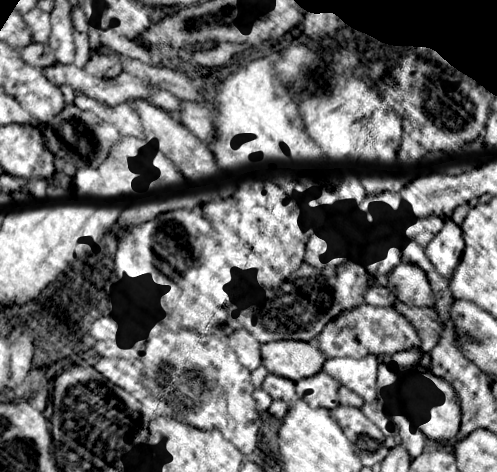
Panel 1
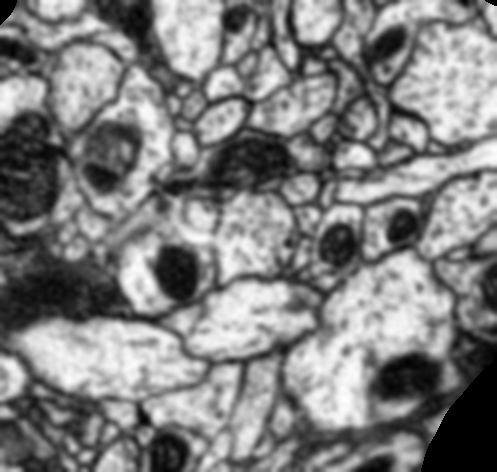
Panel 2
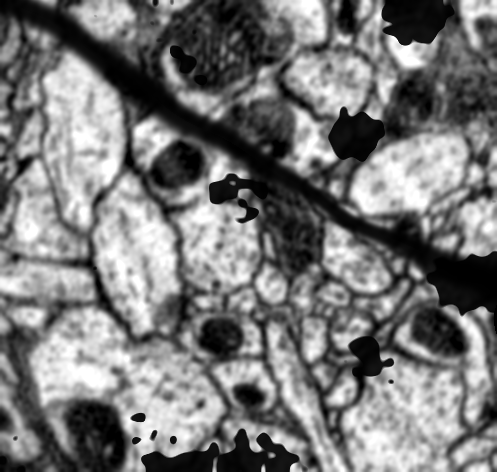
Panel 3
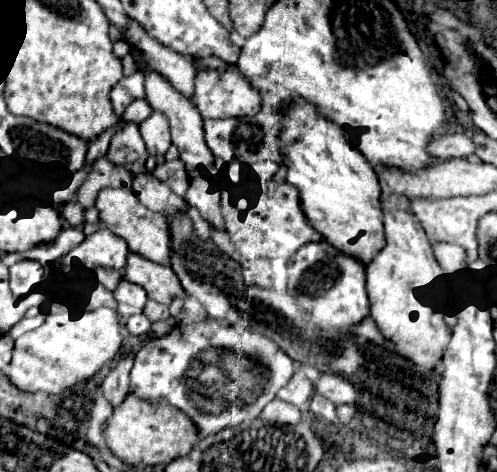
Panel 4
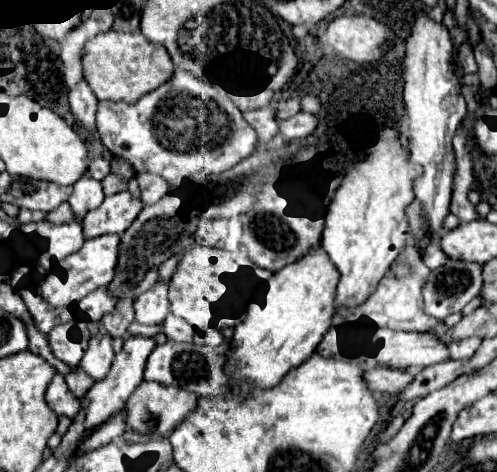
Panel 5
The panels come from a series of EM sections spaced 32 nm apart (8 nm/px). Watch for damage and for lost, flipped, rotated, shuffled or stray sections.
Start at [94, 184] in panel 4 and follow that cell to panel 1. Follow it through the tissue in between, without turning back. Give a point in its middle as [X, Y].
[424, 320]

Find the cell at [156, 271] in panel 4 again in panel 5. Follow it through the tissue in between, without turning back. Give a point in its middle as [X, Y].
[116, 213]

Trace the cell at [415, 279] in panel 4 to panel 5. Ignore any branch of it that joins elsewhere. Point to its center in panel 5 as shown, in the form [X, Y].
[366, 227]

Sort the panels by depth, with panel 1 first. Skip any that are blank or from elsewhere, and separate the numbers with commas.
1, 2, 3, 5, 4

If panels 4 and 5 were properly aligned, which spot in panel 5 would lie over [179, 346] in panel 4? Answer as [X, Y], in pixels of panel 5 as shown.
[142, 152]

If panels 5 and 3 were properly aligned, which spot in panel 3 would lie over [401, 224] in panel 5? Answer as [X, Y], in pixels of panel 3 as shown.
[51, 138]

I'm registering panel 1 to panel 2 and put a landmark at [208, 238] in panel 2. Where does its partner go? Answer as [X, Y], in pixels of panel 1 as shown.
[219, 260]

